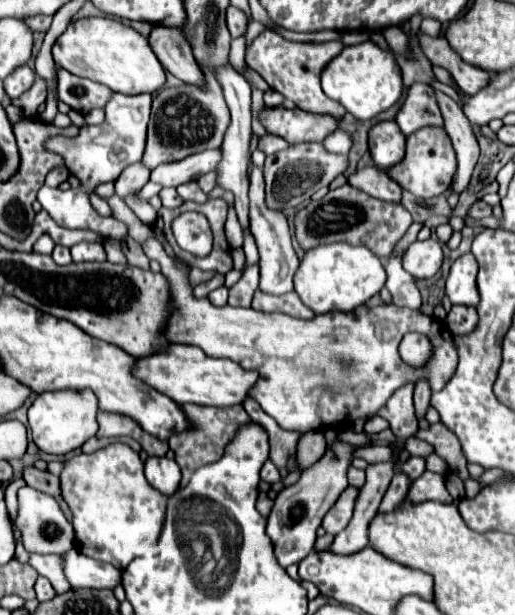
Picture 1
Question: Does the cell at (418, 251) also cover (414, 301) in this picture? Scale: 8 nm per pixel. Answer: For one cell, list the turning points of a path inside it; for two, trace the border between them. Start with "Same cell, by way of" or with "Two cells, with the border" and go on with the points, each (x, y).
Two cells, with the border (405, 252), (402, 261), (403, 266), (405, 267), (405, 270), (409, 272), (410, 275), (413, 275), (416, 278), (416, 281)

